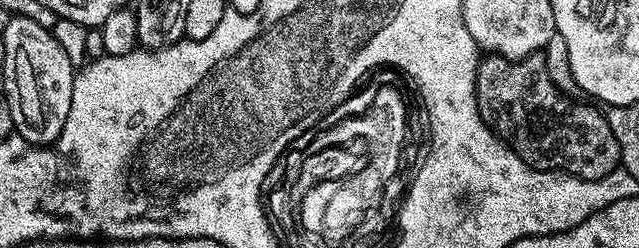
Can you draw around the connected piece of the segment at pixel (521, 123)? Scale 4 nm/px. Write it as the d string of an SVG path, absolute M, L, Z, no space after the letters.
M534 52L523 60L483 55L476 74L476 98L482 121L495 136L513 148L529 168L567 172L582 179L604 178L619 167L622 158L605 111L593 103L577 104L569 100L554 85L545 58L542 52Z

